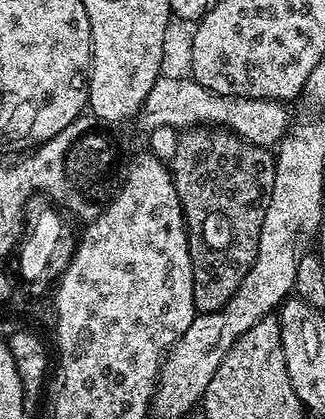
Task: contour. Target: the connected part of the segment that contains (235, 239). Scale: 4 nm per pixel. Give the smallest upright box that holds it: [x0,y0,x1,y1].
[169,127,275,313]

